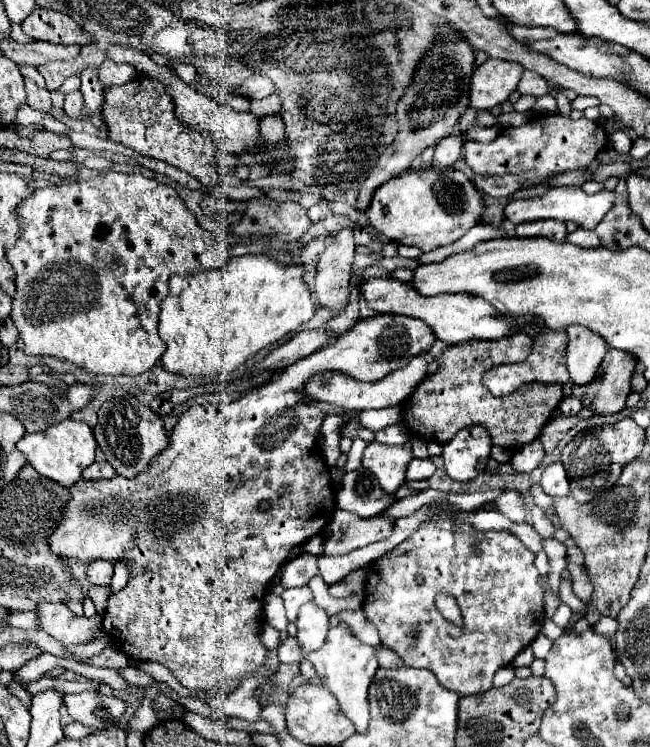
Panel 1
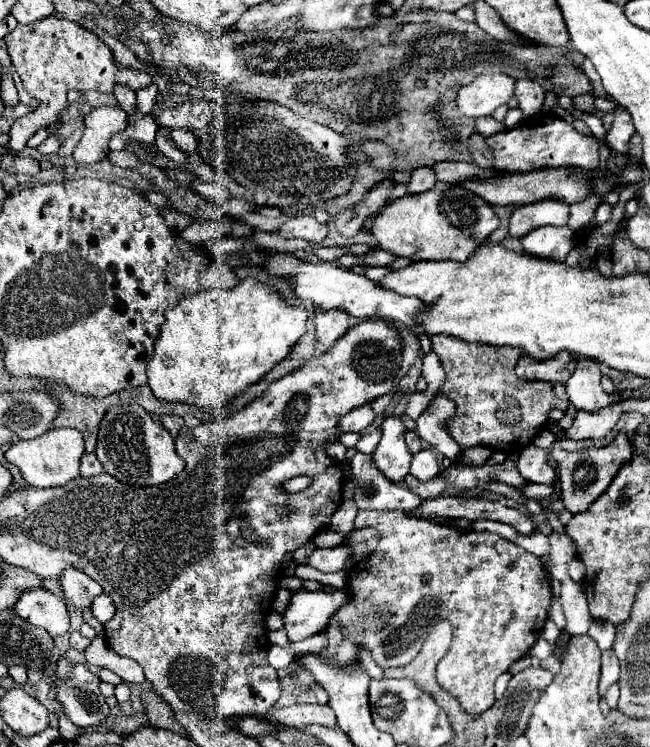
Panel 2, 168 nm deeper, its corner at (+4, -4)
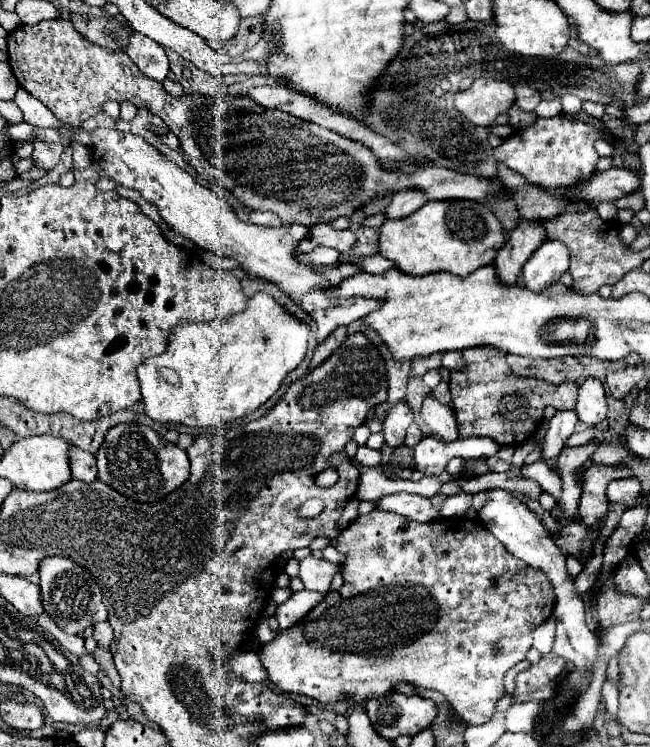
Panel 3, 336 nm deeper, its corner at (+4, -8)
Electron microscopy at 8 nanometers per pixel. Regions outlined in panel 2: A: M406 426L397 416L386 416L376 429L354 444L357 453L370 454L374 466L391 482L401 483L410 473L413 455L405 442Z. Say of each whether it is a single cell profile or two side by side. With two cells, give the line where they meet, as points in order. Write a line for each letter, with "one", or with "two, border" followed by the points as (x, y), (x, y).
A: two, border (378, 424), (382, 436), (372, 454)

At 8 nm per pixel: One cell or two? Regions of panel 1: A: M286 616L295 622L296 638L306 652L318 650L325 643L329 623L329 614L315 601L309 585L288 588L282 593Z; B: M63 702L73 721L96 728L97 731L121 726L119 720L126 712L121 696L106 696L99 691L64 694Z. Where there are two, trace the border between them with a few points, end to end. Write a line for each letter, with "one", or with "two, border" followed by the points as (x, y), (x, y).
A: two, border (312, 601), (307, 601), (298, 610), (294, 621)
B: one

